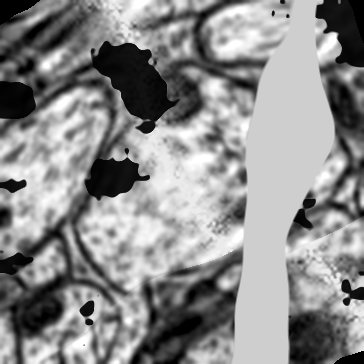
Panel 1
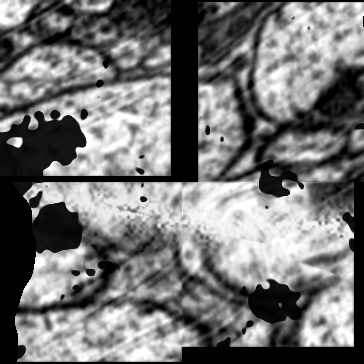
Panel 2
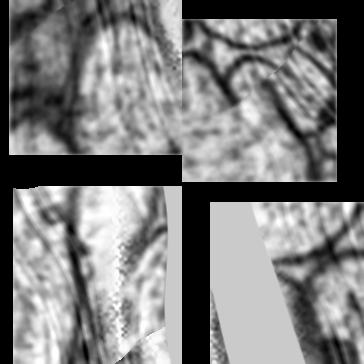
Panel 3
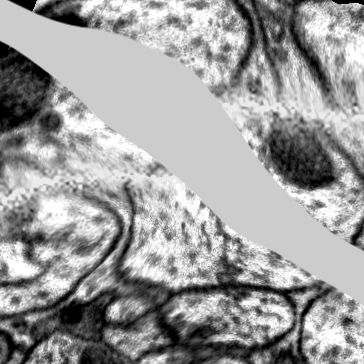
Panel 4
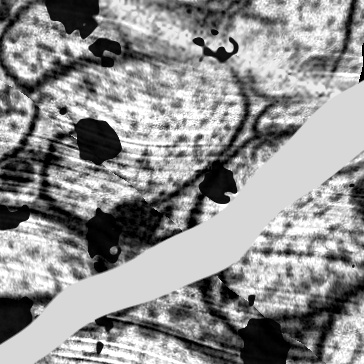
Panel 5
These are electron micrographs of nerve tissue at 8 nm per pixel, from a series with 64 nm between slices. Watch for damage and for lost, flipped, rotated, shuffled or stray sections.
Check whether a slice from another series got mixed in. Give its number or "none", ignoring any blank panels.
none

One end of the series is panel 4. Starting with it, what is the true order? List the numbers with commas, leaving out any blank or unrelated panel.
4, 1, 2, 5, 3

